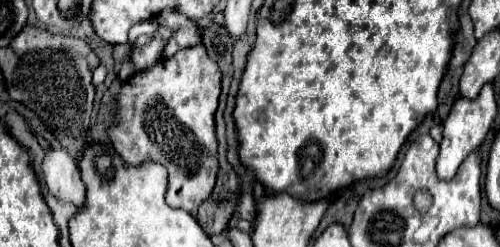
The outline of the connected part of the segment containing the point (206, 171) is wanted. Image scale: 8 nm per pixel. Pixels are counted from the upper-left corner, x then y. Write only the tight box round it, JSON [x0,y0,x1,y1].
[106,45,220,215]

